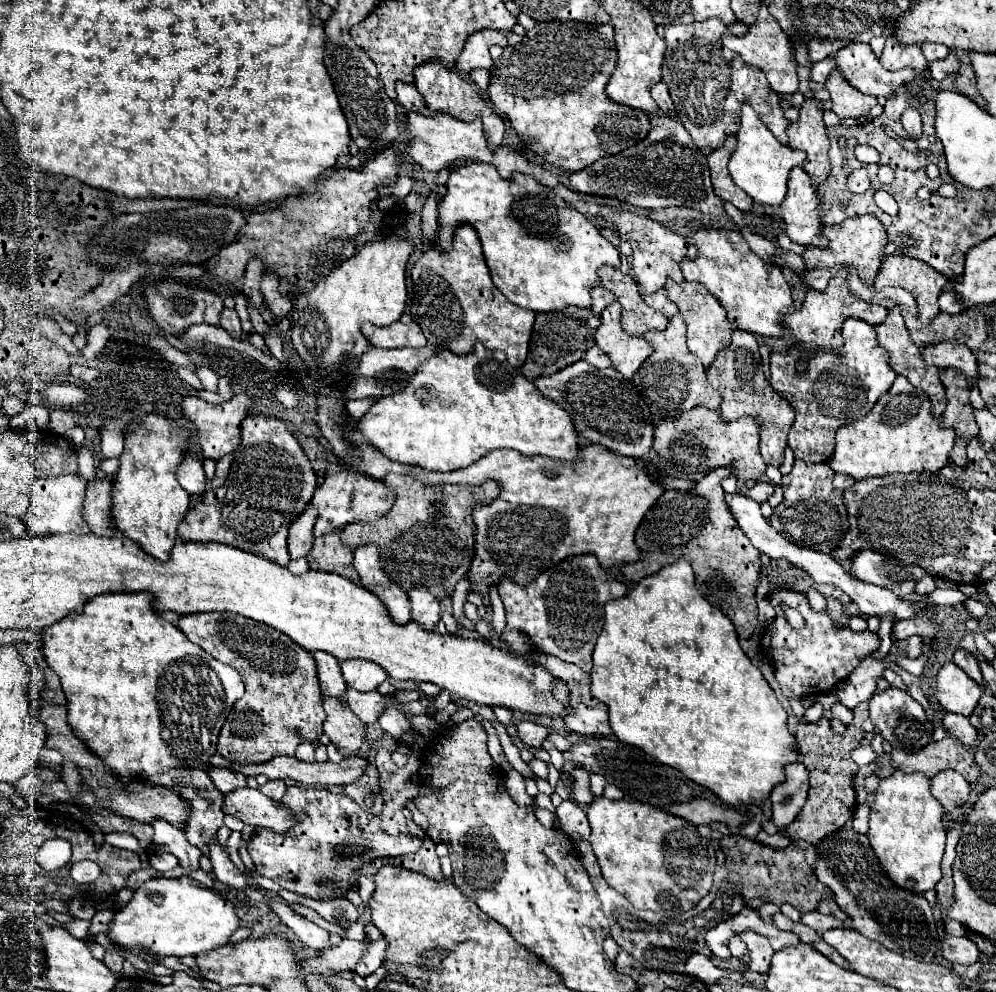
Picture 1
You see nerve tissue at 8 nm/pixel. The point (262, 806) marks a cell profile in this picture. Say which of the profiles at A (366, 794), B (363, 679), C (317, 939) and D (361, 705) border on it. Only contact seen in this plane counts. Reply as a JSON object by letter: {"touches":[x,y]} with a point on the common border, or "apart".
{"A":"apart","B":"apart","C":"apart","D":"apart"}

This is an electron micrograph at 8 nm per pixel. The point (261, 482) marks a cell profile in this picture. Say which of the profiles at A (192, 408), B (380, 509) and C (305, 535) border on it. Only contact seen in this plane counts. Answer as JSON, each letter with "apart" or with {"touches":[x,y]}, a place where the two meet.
{"A":{"touches":[240,432]},"B":{"touches":[312,495]},"C":{"touches":[289,528]}}

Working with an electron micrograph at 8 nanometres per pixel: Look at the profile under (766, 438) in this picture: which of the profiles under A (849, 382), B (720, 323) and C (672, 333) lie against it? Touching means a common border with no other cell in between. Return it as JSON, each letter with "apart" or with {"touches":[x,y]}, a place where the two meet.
{"A":{"touches":[791,407]},"B":{"touches":[722,350]},"C":{"touches":[714,389]}}

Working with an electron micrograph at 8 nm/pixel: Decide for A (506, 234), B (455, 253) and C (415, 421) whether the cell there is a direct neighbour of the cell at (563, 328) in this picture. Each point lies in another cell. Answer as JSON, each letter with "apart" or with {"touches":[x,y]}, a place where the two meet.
{"A":{"touches":[563,308]},"B":{"touches":[529,340]},"C":{"touches":[524,375]}}

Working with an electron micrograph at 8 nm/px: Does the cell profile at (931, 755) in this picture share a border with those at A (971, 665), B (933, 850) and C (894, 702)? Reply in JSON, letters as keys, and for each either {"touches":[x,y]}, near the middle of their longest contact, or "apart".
{"A":"apart","B":{"touches":[907,773]},"C":{"touches":[912,751]}}

